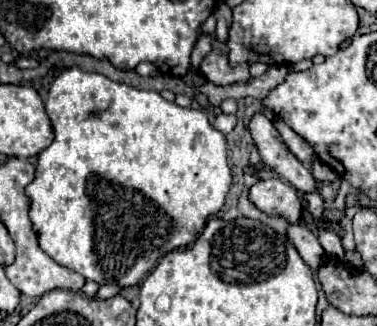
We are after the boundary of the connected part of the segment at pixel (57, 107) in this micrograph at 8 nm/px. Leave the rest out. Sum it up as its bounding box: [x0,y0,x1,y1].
[25,66,231,286]

